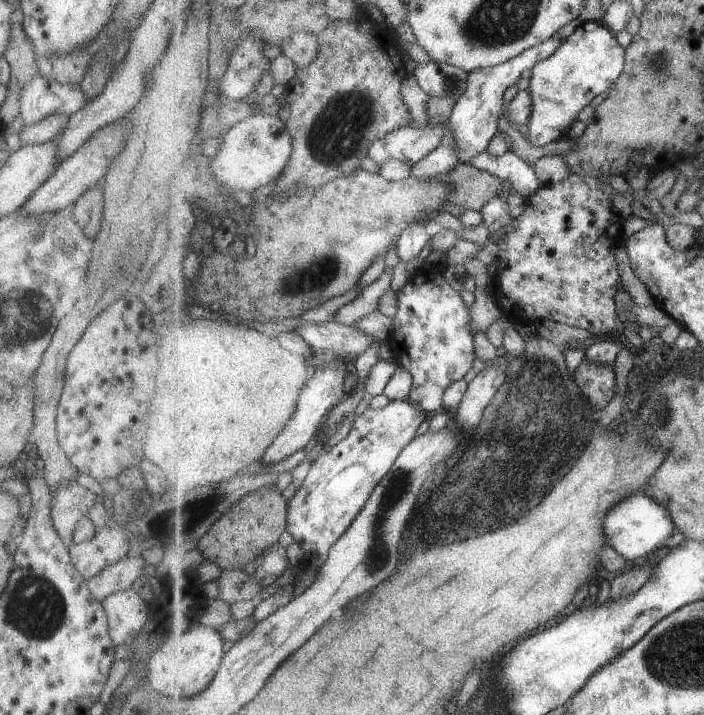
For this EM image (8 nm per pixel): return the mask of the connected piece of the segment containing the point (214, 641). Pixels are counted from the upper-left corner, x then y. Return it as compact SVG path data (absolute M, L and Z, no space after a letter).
M200 625L187 633L170 634L153 652L146 677L150 688L167 697L192 697L206 690L216 680L226 656L223 632L213 626Z

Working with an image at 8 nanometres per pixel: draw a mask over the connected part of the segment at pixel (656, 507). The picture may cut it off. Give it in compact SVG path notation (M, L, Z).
M634 494L628 500L620 502L618 508L610 510L610 514L606 516L606 534L608 534L609 542L630 561L640 562L643 561L643 556L654 556L658 548L663 548L664 545L677 538L676 530L679 529L671 511L655 498L652 500L642 494Z

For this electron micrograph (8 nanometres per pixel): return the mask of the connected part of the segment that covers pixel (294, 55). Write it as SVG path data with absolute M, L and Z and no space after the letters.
M300 31L289 38L282 47L288 58L294 60L300 69L305 69L319 57L321 40L319 35Z

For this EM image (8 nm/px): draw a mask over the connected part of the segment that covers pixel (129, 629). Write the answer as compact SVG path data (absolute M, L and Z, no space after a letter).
M133 590L107 597L102 603L107 615L109 634L116 646L132 644L149 617L149 604Z

